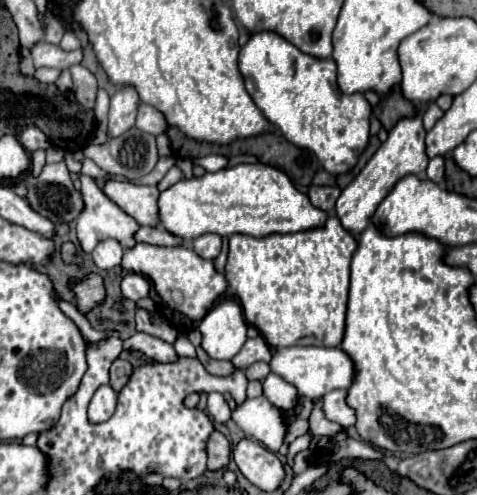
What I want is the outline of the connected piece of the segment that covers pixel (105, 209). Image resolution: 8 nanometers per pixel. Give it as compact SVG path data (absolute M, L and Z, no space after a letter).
M67 152L65 155L66 165L71 173L75 173L81 182L81 193L84 198L84 210L80 212L80 218L78 218L78 242L82 246L84 252L92 252L96 248L96 244L100 240L106 240L106 238L116 238L120 244L125 248L132 248L135 246L134 232L138 230L138 222L128 216L124 210L120 210L120 206L116 206L96 184L90 176L81 174L82 164L73 159L73 153Z

